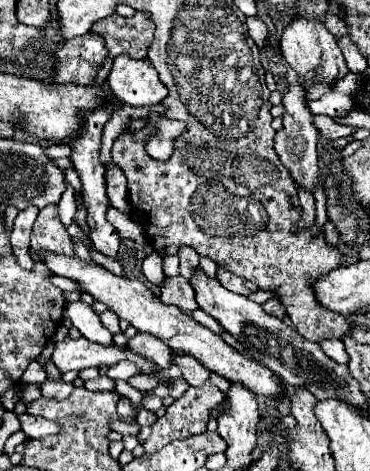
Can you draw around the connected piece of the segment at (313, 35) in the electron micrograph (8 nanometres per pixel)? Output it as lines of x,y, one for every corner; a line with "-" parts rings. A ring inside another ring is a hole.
304,18
292,20
284,28
284,34
280,38
280,48
284,52
286,62
298,72
302,84
304,84
304,74
308,70
316,70
322,78
326,78
326,82
336,82
350,72
334,36
326,30
324,22
312,22
312,20
304,20

